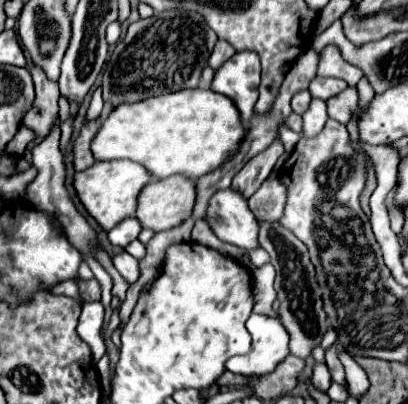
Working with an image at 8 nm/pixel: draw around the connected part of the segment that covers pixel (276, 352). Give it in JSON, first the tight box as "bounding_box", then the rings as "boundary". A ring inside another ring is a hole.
{"bounding_box":[226,314,288,374],"boundary":[[[252,314],[246,322],[252,336],[252,350],[244,356],[232,356],[226,368],[234,374],[270,374],[288,354],[288,332],[278,318]]]}

